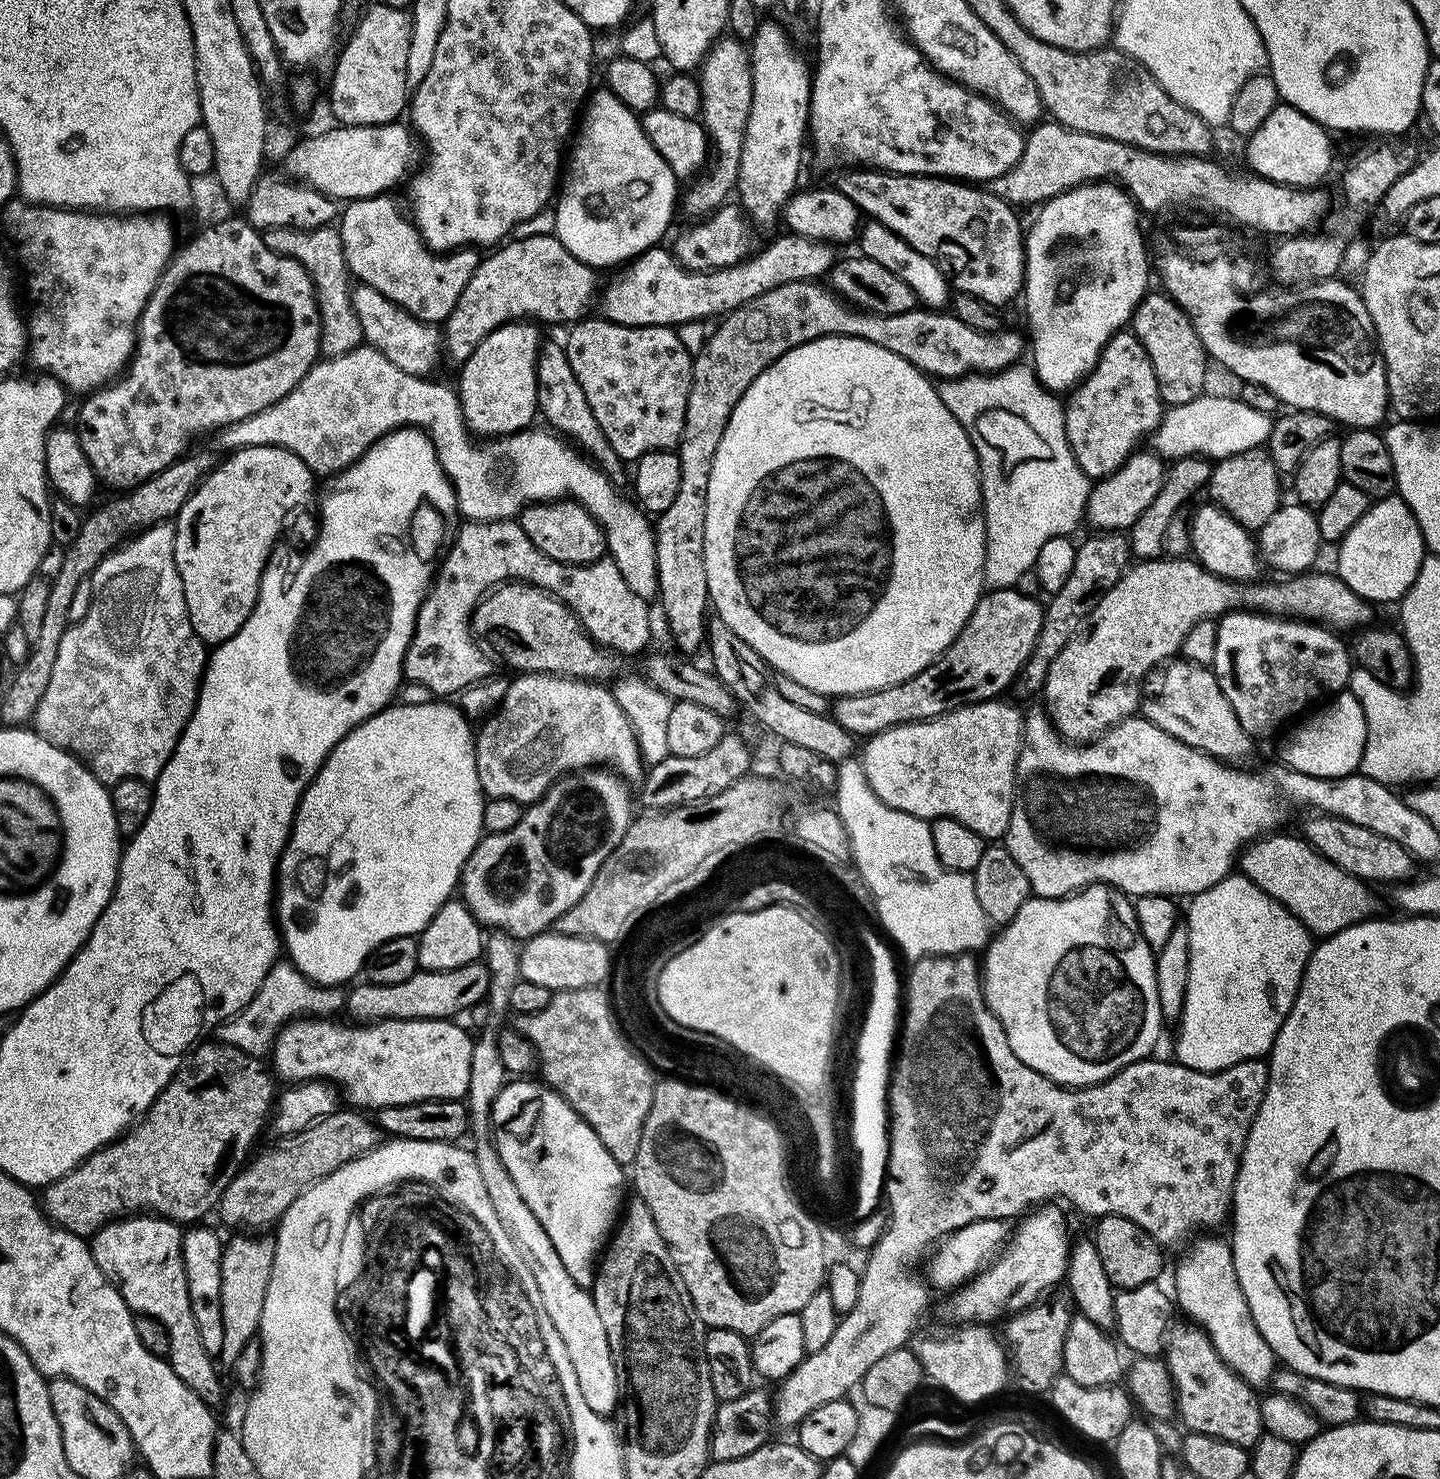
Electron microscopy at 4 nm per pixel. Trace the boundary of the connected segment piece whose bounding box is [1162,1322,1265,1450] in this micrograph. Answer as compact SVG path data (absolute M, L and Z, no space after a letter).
M1191 1322L1183 1323L1177 1323L1169 1331L1162 1353L1176 1387L1178 1420L1185 1424L1188 1432L1217 1436L1250 1450L1265 1433L1257 1389L1251 1388L1230 1370L1230 1366L1226 1366L1226 1362L1222 1362L1203 1328Z

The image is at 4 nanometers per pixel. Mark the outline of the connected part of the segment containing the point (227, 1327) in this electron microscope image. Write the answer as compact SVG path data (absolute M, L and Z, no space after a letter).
M236 1234L232 1241L224 1244L222 1254L222 1330L226 1333L222 1337L222 1350L218 1360L221 1365L235 1366L242 1350L251 1340L257 1339L262 1318L262 1306L266 1306L266 1290L270 1286L270 1274L274 1270L274 1254L276 1241L271 1235L264 1234L261 1240L251 1240L248 1234Z

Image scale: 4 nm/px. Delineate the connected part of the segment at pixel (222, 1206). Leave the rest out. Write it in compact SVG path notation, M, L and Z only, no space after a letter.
M337 1110L298 1134L279 1137L277 1144L270 1145L261 1156L253 1155L245 1163L226 1186L218 1205L221 1218L236 1228L232 1230L271 1229L306 1189L381 1144L382 1133L375 1119L368 1117L367 1120L364 1117L367 1115L360 1110L348 1111L352 1112Z

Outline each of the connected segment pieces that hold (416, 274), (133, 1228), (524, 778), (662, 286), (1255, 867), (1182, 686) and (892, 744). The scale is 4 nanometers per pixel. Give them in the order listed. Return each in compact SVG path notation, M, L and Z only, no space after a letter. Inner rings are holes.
M385 194L361 200L349 200L343 205L338 216L338 227L348 271L359 283L369 284L374 290L378 290L378 294L390 298L390 302L394 302L414 318L433 326L443 325L454 310L454 306L458 306L458 298L462 298L466 282L470 282L474 270L478 270L482 259L481 253L476 253L479 251L472 246L454 248L443 254L432 251L421 238L415 223L406 215L405 209L403 212L399 202L391 200L392 198L391 195Z
M132 1214L127 1218L121 1218L111 1224L104 1225L90 1237L92 1257L98 1262L98 1266L104 1275L116 1285L116 1289L122 1294L126 1306L131 1308L133 1313L149 1316L162 1326L170 1334L170 1350L167 1359L172 1365L174 1374L190 1386L194 1392L209 1406L217 1406L224 1400L224 1384L216 1373L217 1361L202 1347L202 1338L198 1338L198 1326L194 1323L194 1314L190 1311L190 1296L186 1290L186 1272L182 1262L182 1242L184 1232L181 1225L175 1224L173 1220L166 1220L163 1216L151 1214Z
M526 672L515 677L509 683L506 694L502 698L499 708L491 713L483 721L484 724L475 733L476 737L476 765L478 766L478 778L480 779L480 789L483 790L485 797L488 798L510 798L517 800L519 804L530 805L536 803L544 791L552 785L553 780L560 779L561 776L575 772L582 768L590 768L593 766L607 766L611 771L619 774L625 781L639 781L645 775L646 765L643 758L640 757L640 747L636 741L634 730L630 726L630 722L626 718L626 714L622 710L622 706L618 706L618 702L613 698L611 691L603 683L593 682L591 680L576 680L572 676L551 676L548 672Z
M795 234L785 235L766 245L760 253L757 251L751 258L745 258L729 268L716 268L713 272L692 272L689 268L683 268L675 255L669 249L667 252L664 246L648 248L620 270L625 272L617 271L617 276L609 284L607 281L603 285L603 319L631 328L667 328L696 321L708 322L711 316L723 317L758 294L774 290L774 286L786 286L786 282L803 280L816 282L831 273L832 265L838 259L837 249L831 243Z
M1269 834L1257 838L1241 851L1239 871L1254 886L1258 886L1272 900L1282 904L1294 918L1301 920L1313 937L1333 936L1351 924L1373 919L1380 908L1380 900L1365 881L1351 876L1346 870L1334 866L1307 840L1296 836Z
M1176 658L1167 668L1168 688L1172 692L1160 692L1153 700L1145 699L1142 704L1144 719L1154 722L1158 730L1166 730L1166 734L1178 738L1186 746L1215 756L1221 762L1232 766L1244 762L1240 760L1251 754L1254 737L1242 730L1242 722L1238 722L1234 706L1230 706L1226 694L1222 694L1222 686L1218 686L1211 667Z
M997 698L995 700L983 700L977 704L964 704L960 708L955 708L953 712L947 712L941 716L935 716L932 720L920 720L916 724L900 724L897 728L888 728L876 736L871 736L865 741L865 748L860 754L860 761L863 772L866 774L868 787L870 787L882 802L888 806L894 806L894 810L903 810L906 814L914 814L918 818L933 822L946 818L954 818L962 825L969 827L970 830L983 838L1003 837L1008 831L1010 814L1012 813L1012 801L1016 799L1016 763L1020 757L1020 743L1024 737L1024 718L1025 713L1019 712L1012 704L1007 704L1007 699Z

